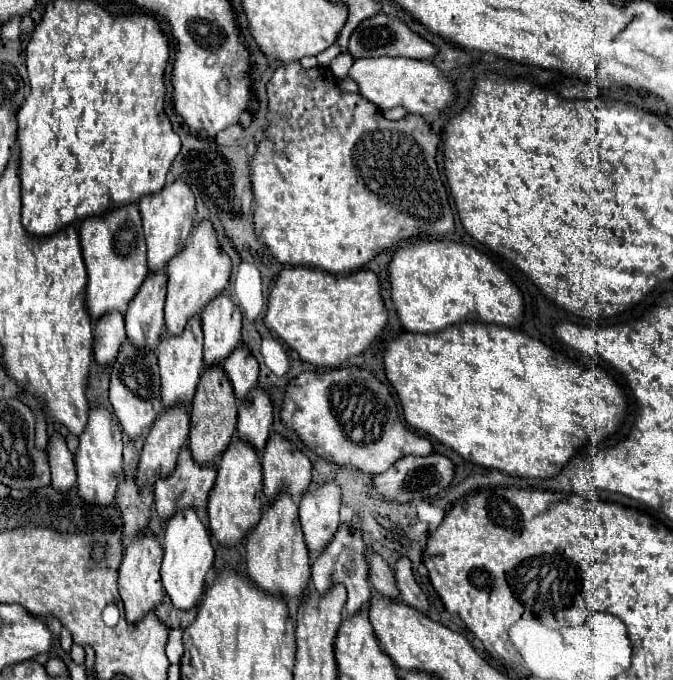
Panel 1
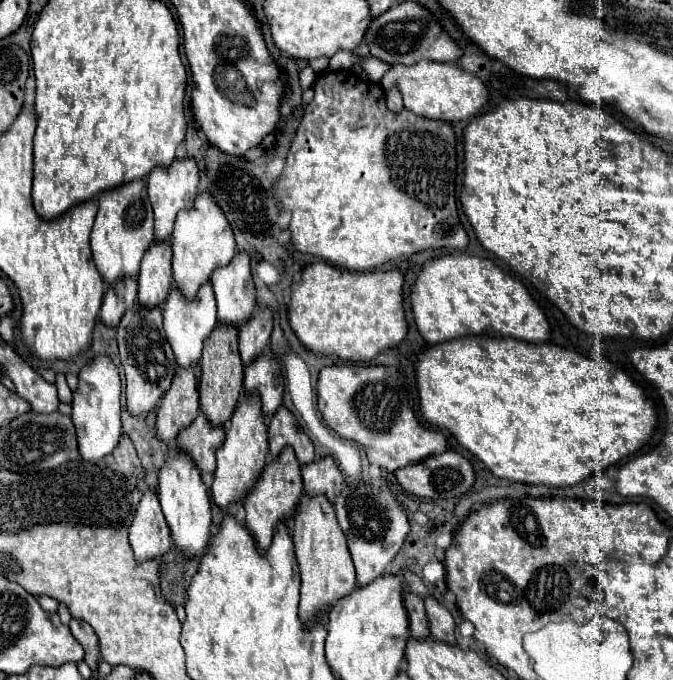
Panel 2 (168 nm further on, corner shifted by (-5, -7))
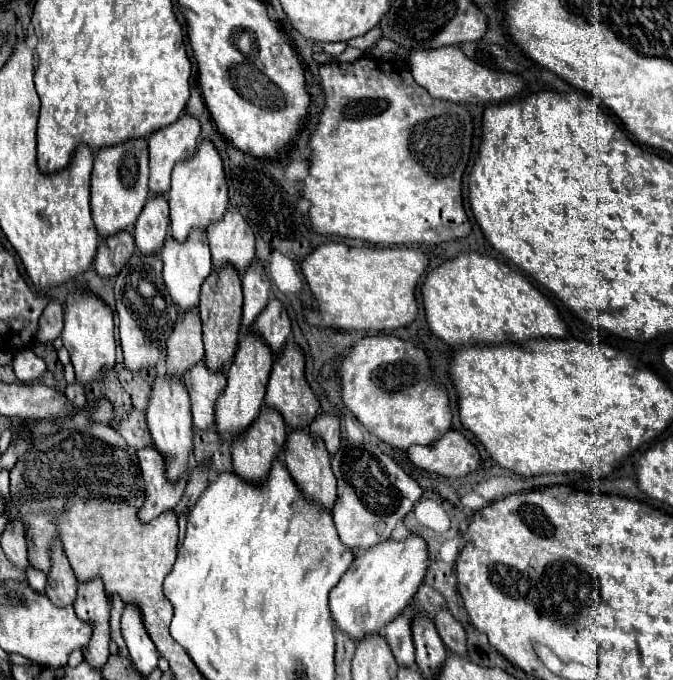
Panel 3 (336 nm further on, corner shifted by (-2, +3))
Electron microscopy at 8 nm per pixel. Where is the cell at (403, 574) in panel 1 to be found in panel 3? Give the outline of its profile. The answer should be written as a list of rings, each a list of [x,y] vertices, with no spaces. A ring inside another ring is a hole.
[[[439,608],[439,612],[435,614],[433,622],[435,622],[435,628],[437,628],[443,644],[449,650],[459,652],[459,654],[465,656],[467,654],[467,648],[465,648],[465,630],[463,630],[461,622],[455,620],[447,608]]]

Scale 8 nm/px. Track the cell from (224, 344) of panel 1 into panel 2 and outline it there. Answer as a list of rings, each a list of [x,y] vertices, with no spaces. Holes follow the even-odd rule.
[[[236,250],[234,258],[226,266],[220,266],[212,272],[210,282],[214,286],[214,294],[218,302],[218,322],[238,326],[242,320],[246,322],[252,316],[252,312],[256,310],[256,290],[254,290],[254,280],[250,270],[250,256],[246,252]]]

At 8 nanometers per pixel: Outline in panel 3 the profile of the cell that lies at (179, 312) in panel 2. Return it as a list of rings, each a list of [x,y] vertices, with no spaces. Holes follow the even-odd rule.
[[[193,230],[187,242],[177,244],[173,238],[167,238],[163,250],[161,250],[161,260],[163,260],[163,280],[169,290],[171,300],[175,300],[179,312],[189,312],[199,306],[199,296],[201,296],[201,286],[207,280],[207,276],[213,272],[211,266],[211,254],[209,254],[209,244],[207,236],[201,230]]]

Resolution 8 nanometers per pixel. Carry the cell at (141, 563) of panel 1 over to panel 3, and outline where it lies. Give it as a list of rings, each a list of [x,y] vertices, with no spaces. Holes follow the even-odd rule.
[[[153,446],[137,450],[137,458],[139,458],[143,482],[145,482],[145,502],[139,508],[137,516],[139,516],[139,522],[145,524],[155,520],[155,516],[161,516],[167,510],[173,510],[181,500],[187,482],[179,480],[179,484],[171,484],[165,478],[163,456]]]

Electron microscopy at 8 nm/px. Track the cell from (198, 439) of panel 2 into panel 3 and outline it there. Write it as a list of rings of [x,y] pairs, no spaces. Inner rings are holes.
[[[199,362],[195,368],[191,368],[185,374],[183,384],[191,398],[191,412],[193,412],[195,428],[199,428],[199,430],[211,428],[217,400],[223,394],[225,374],[223,372],[217,372],[217,374],[207,372],[205,362]]]

